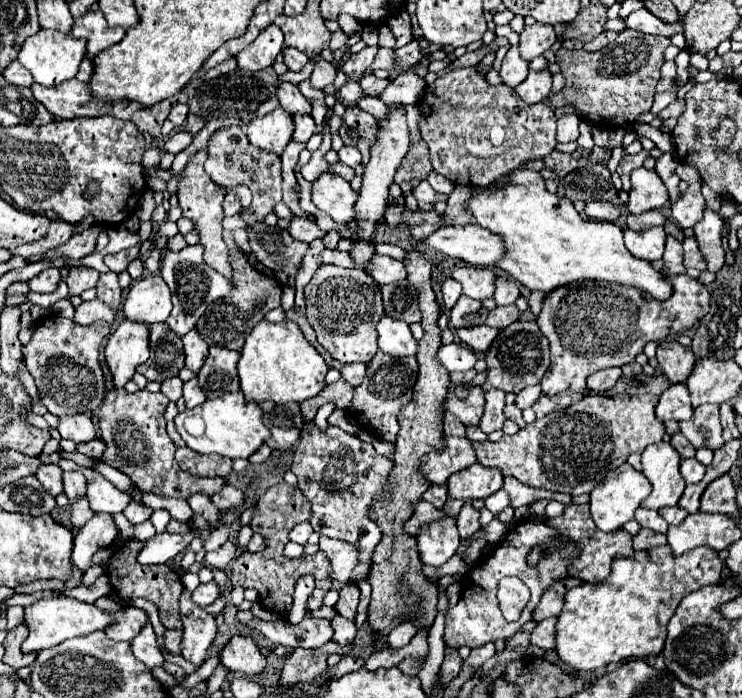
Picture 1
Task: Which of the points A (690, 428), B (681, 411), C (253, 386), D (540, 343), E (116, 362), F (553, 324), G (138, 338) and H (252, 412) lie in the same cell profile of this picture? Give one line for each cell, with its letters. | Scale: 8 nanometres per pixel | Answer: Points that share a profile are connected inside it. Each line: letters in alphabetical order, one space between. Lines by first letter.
A
B
C
D
E G
F
H

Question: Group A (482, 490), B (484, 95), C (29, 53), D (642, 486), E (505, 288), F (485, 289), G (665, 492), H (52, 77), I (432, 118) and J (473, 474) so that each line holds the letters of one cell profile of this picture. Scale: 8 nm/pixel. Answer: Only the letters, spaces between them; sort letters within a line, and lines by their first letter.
A J
B I
C H
D
E
F
G

